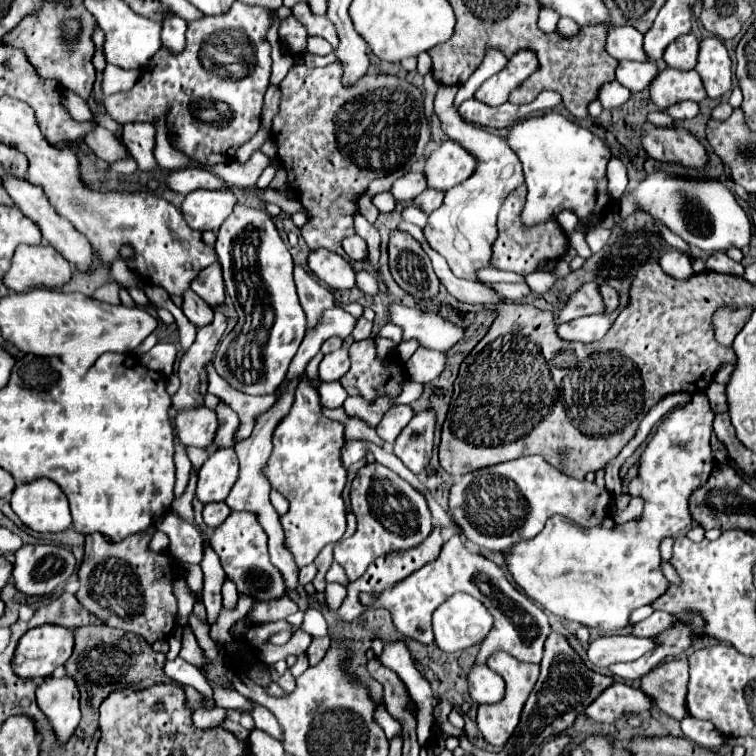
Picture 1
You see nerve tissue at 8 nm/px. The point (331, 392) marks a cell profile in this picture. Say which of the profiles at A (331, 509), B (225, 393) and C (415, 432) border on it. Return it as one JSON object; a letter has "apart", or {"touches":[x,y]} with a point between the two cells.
{"A":{"touches":[319,397]},"B":"apart","C":"apart"}

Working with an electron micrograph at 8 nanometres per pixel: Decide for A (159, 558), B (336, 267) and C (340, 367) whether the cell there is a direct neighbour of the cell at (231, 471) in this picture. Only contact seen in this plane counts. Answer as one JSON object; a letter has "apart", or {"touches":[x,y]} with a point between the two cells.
{"A":"apart","B":"apart","C":"apart"}

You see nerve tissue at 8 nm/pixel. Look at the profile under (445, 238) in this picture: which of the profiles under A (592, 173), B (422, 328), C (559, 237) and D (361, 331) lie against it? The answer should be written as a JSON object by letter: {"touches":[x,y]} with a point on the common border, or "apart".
{"A":{"touches":[518,159]},"B":"apart","C":{"touches":[497,221]},"D":"apart"}

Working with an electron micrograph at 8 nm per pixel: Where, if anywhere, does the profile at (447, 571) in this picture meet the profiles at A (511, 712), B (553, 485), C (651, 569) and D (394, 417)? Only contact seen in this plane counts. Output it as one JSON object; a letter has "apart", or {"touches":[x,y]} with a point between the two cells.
{"A":{"touches":[511,656]},"B":{"touches":[467,541]},"C":{"touches":[530,598]},"D":"apart"}

